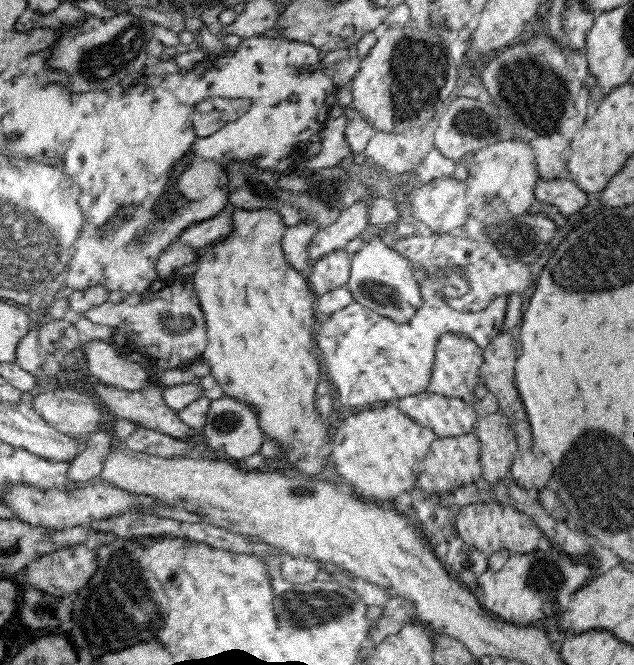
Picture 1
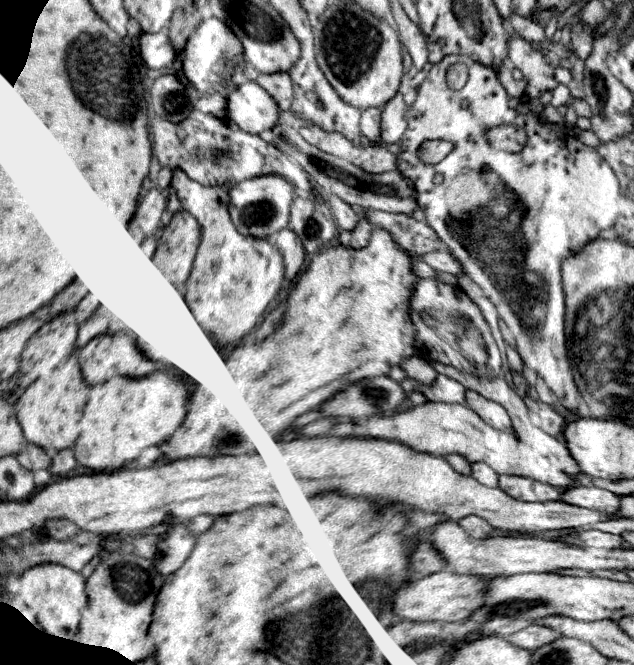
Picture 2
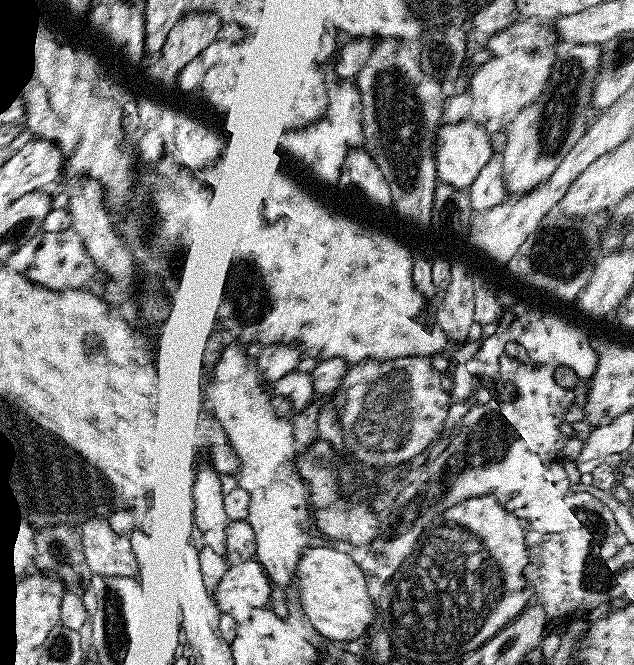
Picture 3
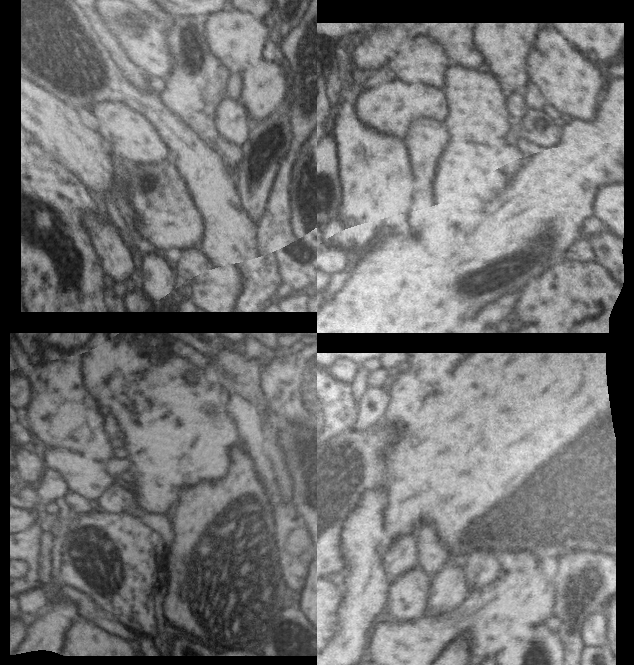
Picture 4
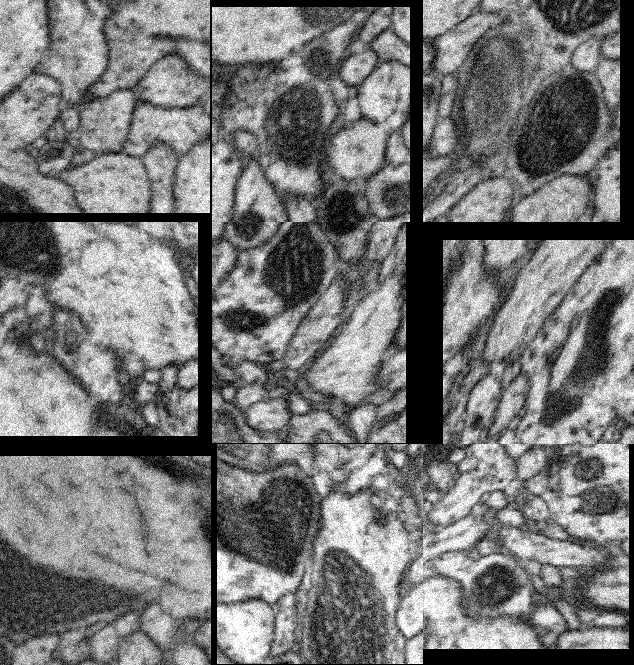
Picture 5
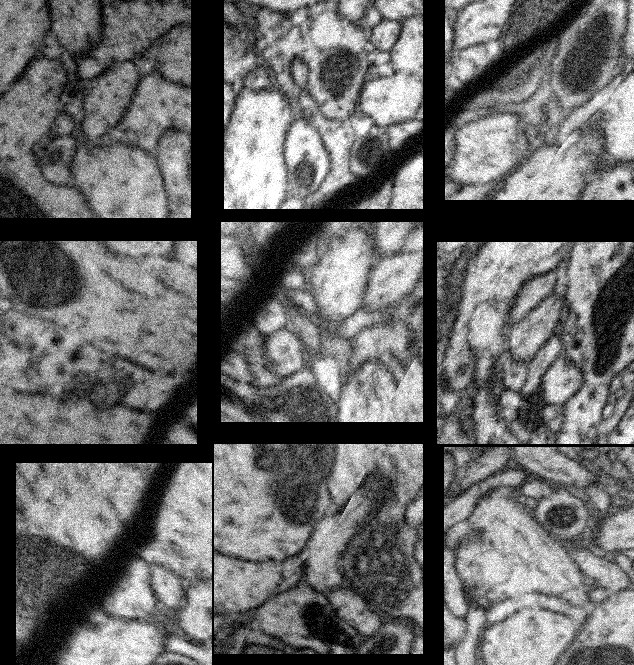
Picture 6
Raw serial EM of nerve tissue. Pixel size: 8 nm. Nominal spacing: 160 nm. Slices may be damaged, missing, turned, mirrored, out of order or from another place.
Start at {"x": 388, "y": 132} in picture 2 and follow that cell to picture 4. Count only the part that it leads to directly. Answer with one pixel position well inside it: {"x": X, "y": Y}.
{"x": 158, "y": 279}

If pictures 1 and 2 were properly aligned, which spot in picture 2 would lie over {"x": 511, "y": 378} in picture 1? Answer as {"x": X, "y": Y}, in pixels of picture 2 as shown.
{"x": 146, "y": 222}

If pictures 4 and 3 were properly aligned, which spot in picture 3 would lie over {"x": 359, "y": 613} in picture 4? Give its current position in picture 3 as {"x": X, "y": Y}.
{"x": 270, "y": 566}

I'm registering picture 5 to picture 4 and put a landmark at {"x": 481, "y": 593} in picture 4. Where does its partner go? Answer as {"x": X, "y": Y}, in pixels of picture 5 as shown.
{"x": 82, "y": 653}

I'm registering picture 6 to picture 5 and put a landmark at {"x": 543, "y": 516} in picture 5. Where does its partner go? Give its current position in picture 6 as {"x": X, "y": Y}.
{"x": 614, "y": 452}

